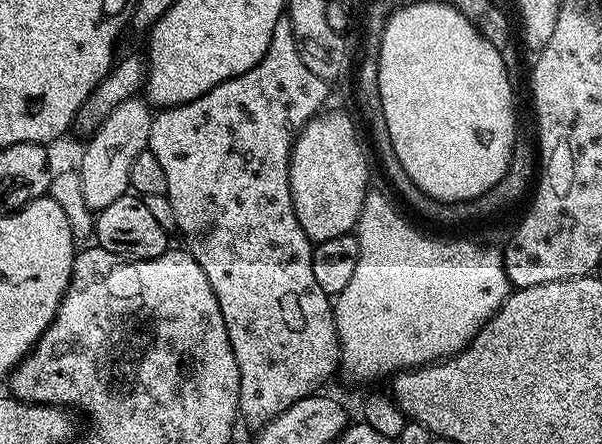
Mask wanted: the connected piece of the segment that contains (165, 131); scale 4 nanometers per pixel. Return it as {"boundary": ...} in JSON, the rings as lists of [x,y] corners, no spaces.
{"boundary":[[[284,16],[276,24],[272,32],[272,40],[268,44],[268,52],[248,72],[244,72],[235,78],[224,80],[216,88],[212,88],[204,96],[200,96],[194,102],[185,102],[179,106],[168,106],[159,109],[150,120],[150,144],[149,150],[152,156],[156,156],[160,168],[164,168],[164,180],[166,181],[166,199],[172,204],[172,213],[176,216],[178,225],[177,233],[182,234],[185,249],[204,268],[204,276],[208,276],[208,284],[212,284],[212,292],[220,304],[220,312],[224,316],[224,324],[228,328],[228,340],[232,344],[232,352],[236,356],[236,364],[240,368],[240,400],[238,412],[241,421],[247,422],[254,428],[261,428],[269,424],[271,420],[280,416],[286,409],[300,401],[301,398],[313,395],[321,391],[322,385],[340,370],[342,361],[342,346],[338,342],[336,332],[336,320],[334,319],[334,303],[331,295],[320,288],[320,283],[312,273],[312,256],[314,246],[310,237],[300,228],[300,220],[296,220],[296,208],[292,204],[292,192],[290,191],[290,149],[294,146],[294,140],[299,130],[317,118],[322,106],[326,102],[327,79],[316,76],[298,51],[296,36],[292,32],[292,24],[289,17]]]}

